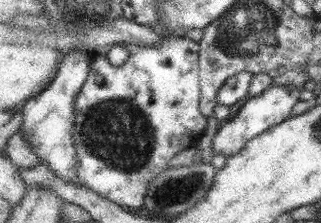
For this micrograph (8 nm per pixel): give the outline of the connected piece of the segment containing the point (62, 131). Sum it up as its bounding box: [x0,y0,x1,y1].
[21,48,95,189]

